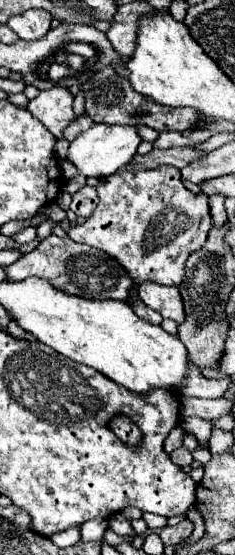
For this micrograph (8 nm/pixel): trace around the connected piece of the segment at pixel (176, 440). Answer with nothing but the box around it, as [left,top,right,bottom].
[164,426,184,454]

